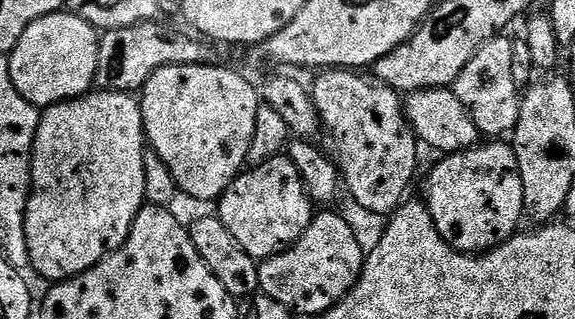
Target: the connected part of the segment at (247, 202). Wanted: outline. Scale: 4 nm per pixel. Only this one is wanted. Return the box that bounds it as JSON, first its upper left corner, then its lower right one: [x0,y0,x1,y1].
[216,155,316,259]

